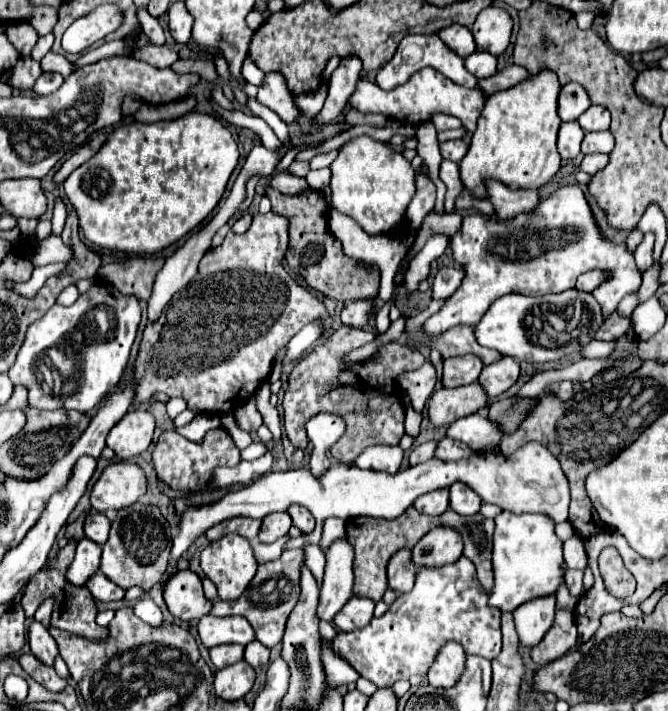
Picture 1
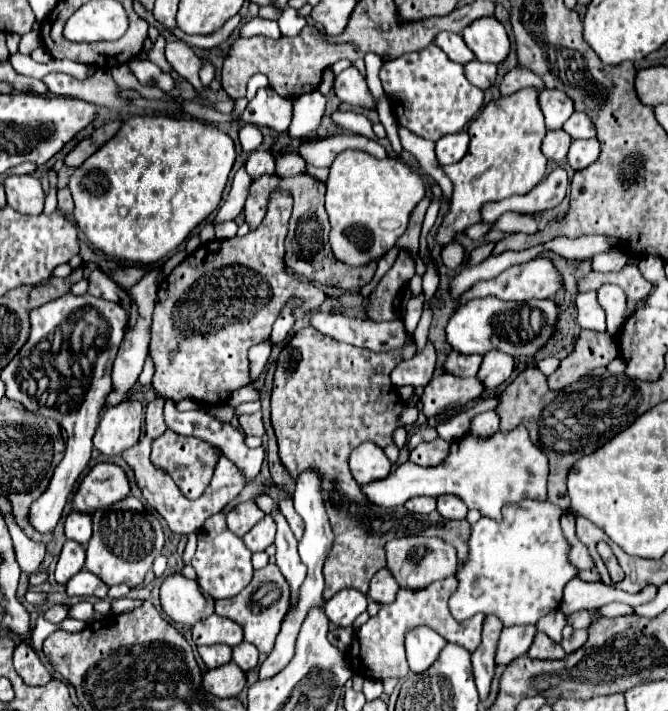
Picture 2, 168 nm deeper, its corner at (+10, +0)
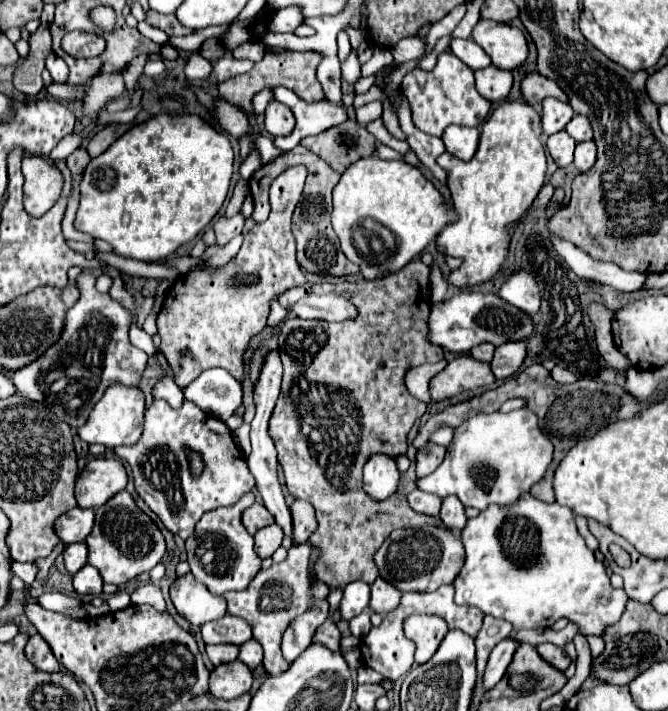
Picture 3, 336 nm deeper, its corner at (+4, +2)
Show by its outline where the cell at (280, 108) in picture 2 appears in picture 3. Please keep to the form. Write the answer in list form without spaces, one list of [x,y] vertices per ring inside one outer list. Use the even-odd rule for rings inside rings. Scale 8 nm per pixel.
[[[273,100],[265,110],[265,128],[271,136],[289,136],[295,128],[295,116],[285,104]]]

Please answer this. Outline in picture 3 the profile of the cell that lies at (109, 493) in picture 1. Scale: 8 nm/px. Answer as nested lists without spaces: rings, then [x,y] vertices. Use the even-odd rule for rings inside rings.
[[[93,458],[75,480],[79,508],[103,506],[111,496],[127,486],[127,472],[117,458]]]

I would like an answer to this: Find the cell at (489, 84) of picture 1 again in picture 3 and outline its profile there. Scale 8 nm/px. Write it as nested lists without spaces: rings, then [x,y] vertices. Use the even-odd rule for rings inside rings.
[[[539,72],[529,74],[529,76],[521,82],[521,92],[523,92],[525,100],[527,100],[531,106],[535,106],[535,108],[539,108],[539,104],[541,104],[545,98],[549,98],[549,96],[553,96],[553,98],[557,98],[557,100],[561,100],[561,102],[569,102],[569,100],[567,100],[567,94],[565,94],[553,80],[541,76]]]

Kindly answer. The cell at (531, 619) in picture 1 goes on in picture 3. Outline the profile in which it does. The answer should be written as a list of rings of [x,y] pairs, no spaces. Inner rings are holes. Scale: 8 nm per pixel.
[[[505,638],[505,640],[501,640],[501,642],[493,648],[493,652],[491,652],[491,656],[489,656],[489,662],[487,662],[487,668],[485,668],[485,672],[483,672],[483,690],[485,690],[485,692],[491,690],[491,688],[503,678],[503,674],[505,674],[505,670],[507,670],[507,666],[509,666],[509,662],[511,662],[517,646],[519,646],[517,642]]]

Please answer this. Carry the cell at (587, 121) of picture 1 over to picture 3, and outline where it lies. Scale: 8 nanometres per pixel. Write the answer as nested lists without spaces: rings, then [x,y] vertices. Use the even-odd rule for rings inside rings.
[[[581,114],[573,116],[565,130],[567,130],[567,132],[569,132],[569,136],[573,136],[577,142],[593,140],[593,130],[591,130],[591,124],[589,124],[587,116],[581,116]]]

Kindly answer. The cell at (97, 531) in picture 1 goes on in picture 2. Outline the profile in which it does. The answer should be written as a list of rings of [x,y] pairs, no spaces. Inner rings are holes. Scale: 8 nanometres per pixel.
[[[71,512],[65,520],[65,536],[79,544],[89,542],[91,538],[91,516],[83,512]]]

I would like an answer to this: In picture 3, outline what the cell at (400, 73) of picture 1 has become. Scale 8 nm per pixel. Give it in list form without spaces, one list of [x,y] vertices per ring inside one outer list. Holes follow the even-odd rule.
[[[439,54],[437,66],[431,72],[423,70],[411,70],[405,74],[401,82],[403,94],[409,98],[411,110],[413,110],[413,124],[431,136],[441,136],[447,126],[459,124],[459,126],[479,126],[485,122],[491,102],[485,100],[477,88],[473,70],[465,66],[457,56],[453,54]]]

